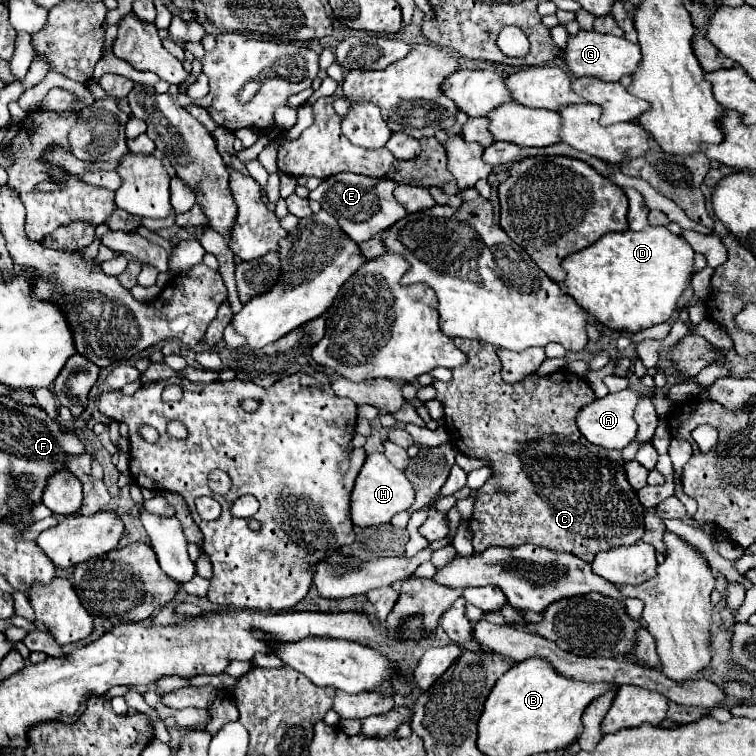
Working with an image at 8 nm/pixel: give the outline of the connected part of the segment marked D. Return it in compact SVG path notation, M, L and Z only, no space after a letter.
M647 227L639 233L607 233L591 247L573 253L563 261L563 269L567 271L565 287L567 293L599 323L617 331L641 331L653 327L657 323L665 323L677 311L677 301L691 283L693 273L693 249L691 245L679 237L669 233L665 227Z

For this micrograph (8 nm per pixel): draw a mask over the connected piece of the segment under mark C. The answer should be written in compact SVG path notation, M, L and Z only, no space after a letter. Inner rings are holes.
M455 337L453 343L467 355L467 363L453 369L453 379L449 383L433 383L437 389L435 399L443 403L445 425L453 445L467 457L487 459L493 471L487 483L477 491L475 511L469 521L474 553L482 553L490 546L517 547L531 543L553 551L573 553L591 563L599 551L637 543L645 531L645 507L627 481L621 451L589 443L575 423L579 409L595 401L595 393L585 379L561 369L547 377L529 375L521 383L505 383L499 373L501 363L493 345L461 337ZM499 485L503 493L495 493Z

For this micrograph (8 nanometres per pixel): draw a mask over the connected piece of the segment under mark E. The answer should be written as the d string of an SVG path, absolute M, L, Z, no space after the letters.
M343 171L339 175L327 177L317 189L313 189L309 193L309 199L317 201L327 213L331 213L339 221L339 227L355 243L361 243L361 241L371 239L375 233L385 231L395 221L399 221L401 217L407 215L403 205L393 195L393 191L397 187L399 187L399 183L393 181L393 179L367 177L367 175L357 175L357 173Z

